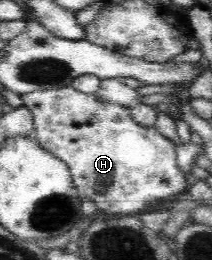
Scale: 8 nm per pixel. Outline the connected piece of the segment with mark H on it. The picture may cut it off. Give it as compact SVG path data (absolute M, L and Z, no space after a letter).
M72 86L59 87L52 90L32 91L31 93L21 95L21 98L24 106L32 112L33 134L31 137L37 139L43 147L47 147L47 149L53 151L58 158L65 161L66 165L70 167L70 173L73 174L74 186L77 187L80 196L90 198L90 200L96 204L97 208L101 210L102 216L115 216L115 218L129 215L139 216L143 212L147 212L147 210L151 210L151 208L156 204L159 204L159 202L169 199L173 200L178 194L187 192L189 181L187 180L185 173L177 166L177 155L173 142L161 135L156 127L146 126L143 125L143 123L135 122L134 119L131 118L128 107L121 106L121 104L117 103L103 102L99 100L99 97L97 97L95 93L84 94L82 91L73 89Z

